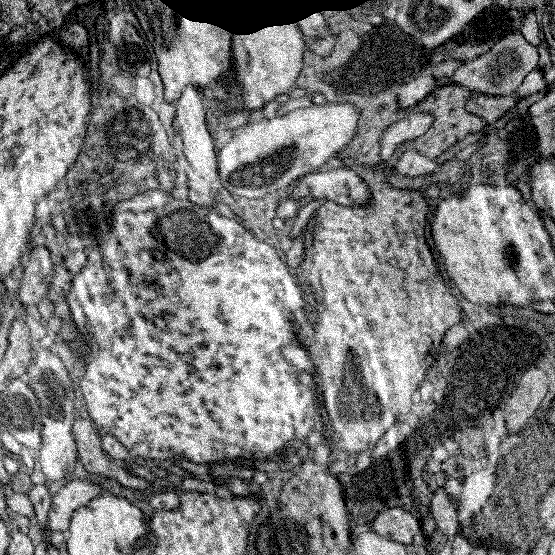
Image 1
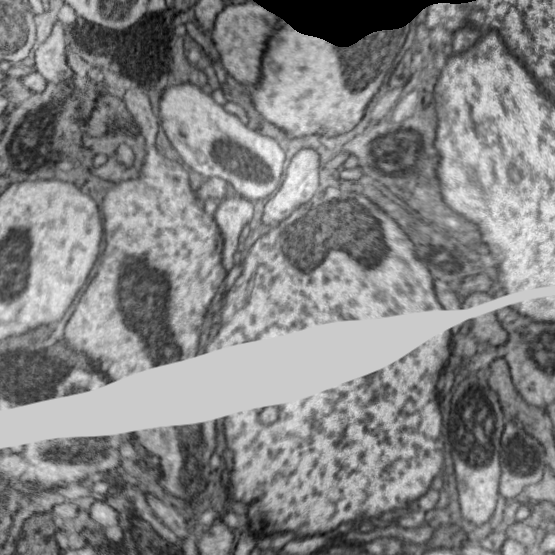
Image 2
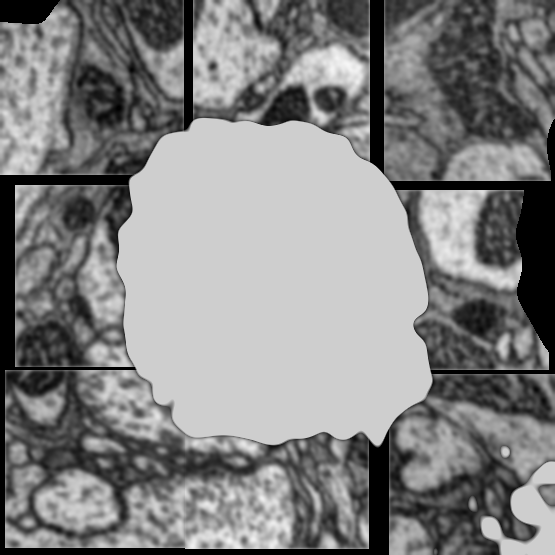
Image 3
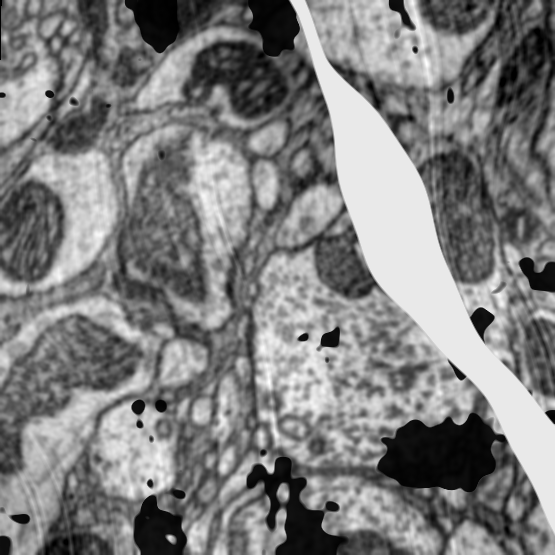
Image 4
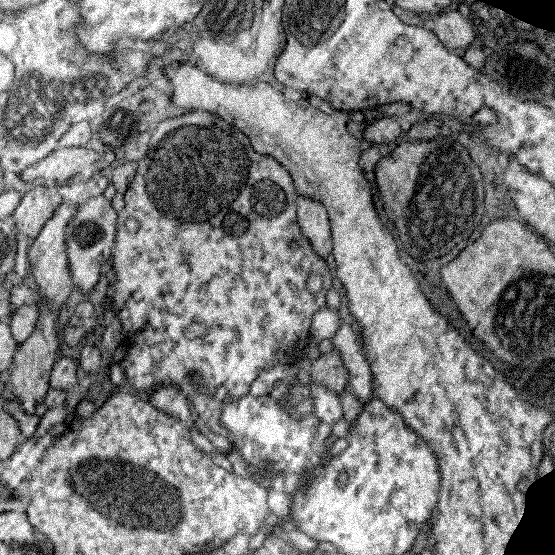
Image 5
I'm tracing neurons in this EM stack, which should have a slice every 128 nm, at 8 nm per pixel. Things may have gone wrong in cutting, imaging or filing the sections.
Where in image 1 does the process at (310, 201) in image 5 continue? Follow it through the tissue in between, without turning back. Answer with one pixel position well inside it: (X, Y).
(196, 154)

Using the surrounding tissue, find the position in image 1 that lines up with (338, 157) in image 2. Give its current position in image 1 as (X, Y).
(167, 148)

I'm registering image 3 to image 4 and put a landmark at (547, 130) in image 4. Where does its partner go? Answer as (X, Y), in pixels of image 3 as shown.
(48, 132)

